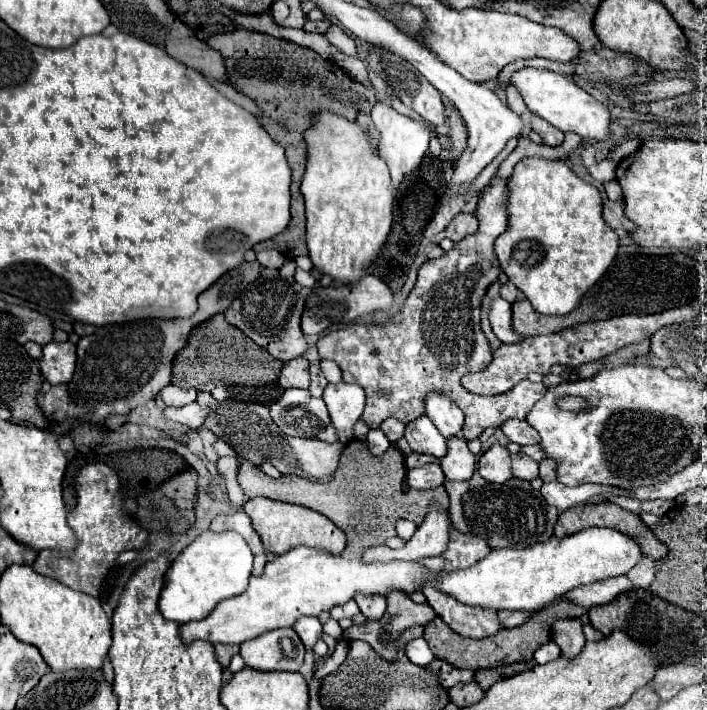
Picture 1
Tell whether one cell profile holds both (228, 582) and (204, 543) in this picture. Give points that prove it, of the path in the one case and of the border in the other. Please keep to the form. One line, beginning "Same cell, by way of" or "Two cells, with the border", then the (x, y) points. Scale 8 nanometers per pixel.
Same cell, by way of (208, 566)

